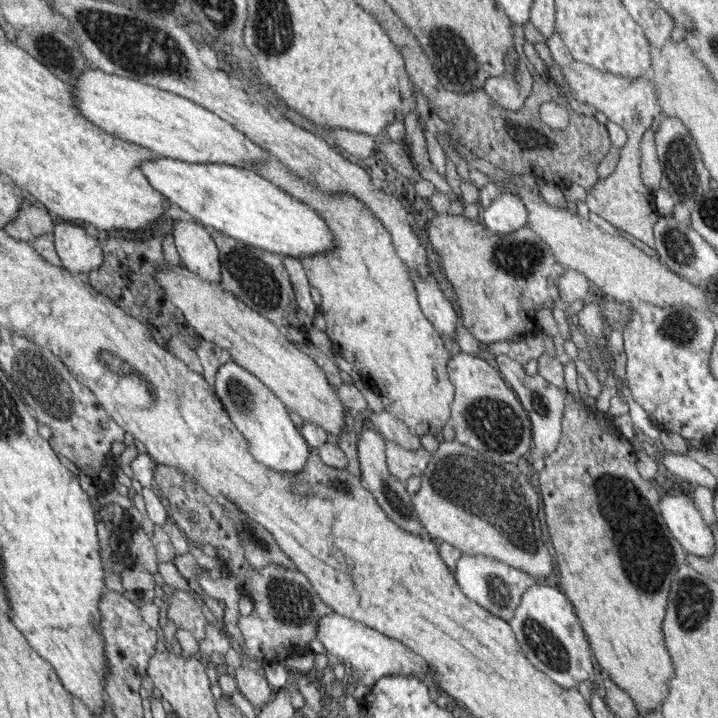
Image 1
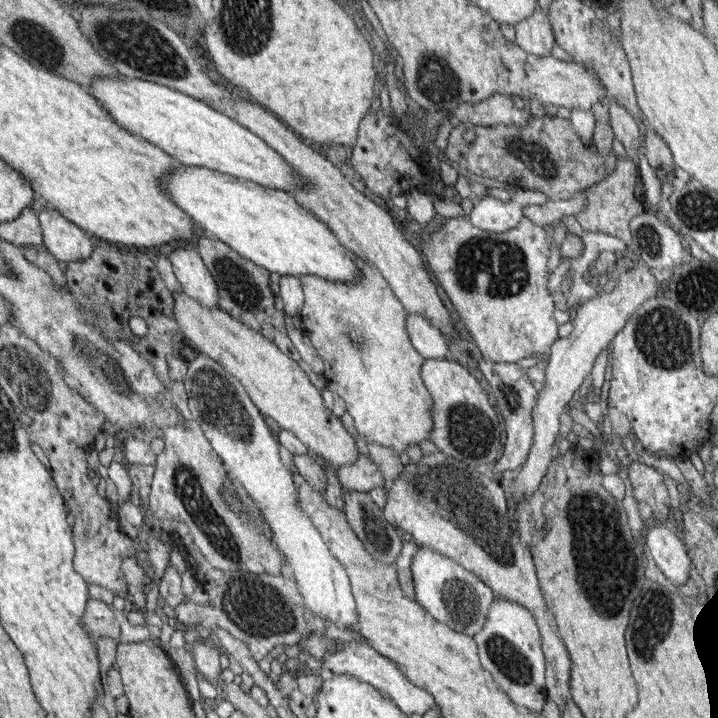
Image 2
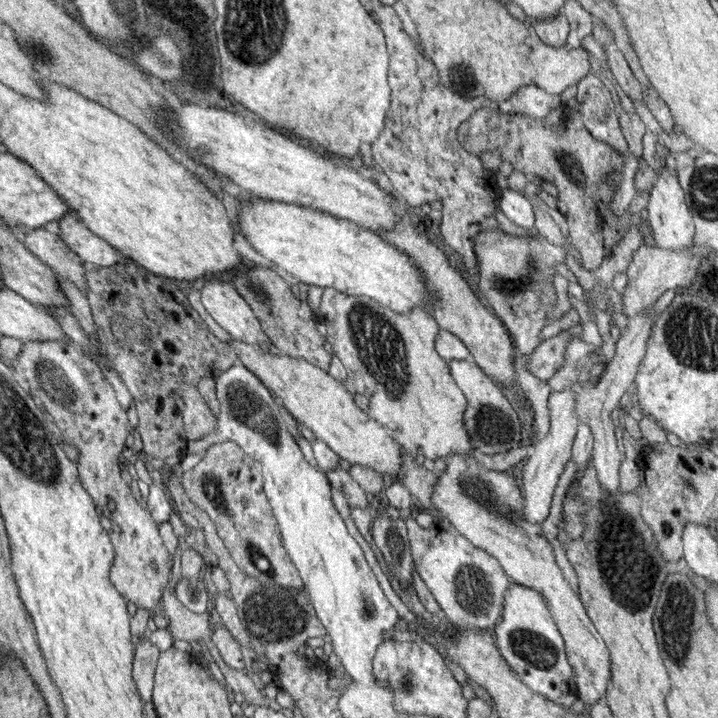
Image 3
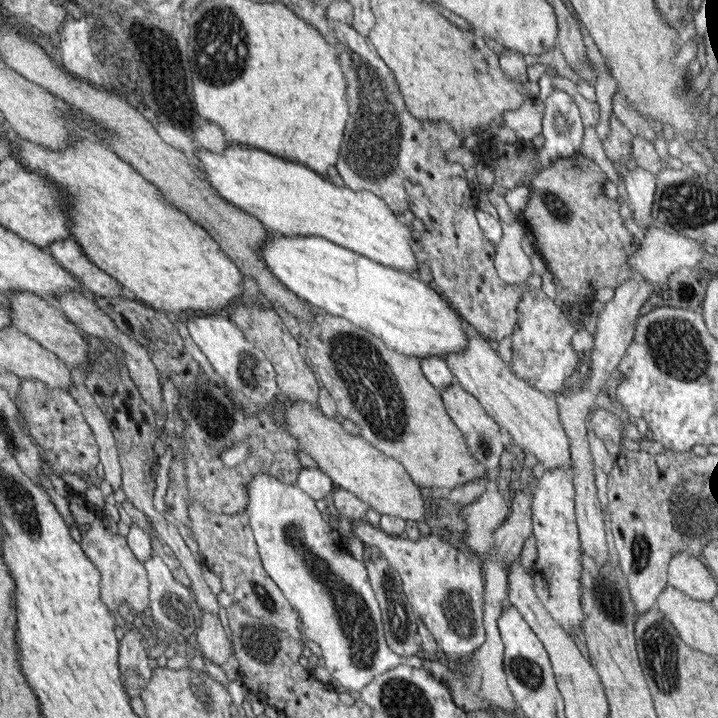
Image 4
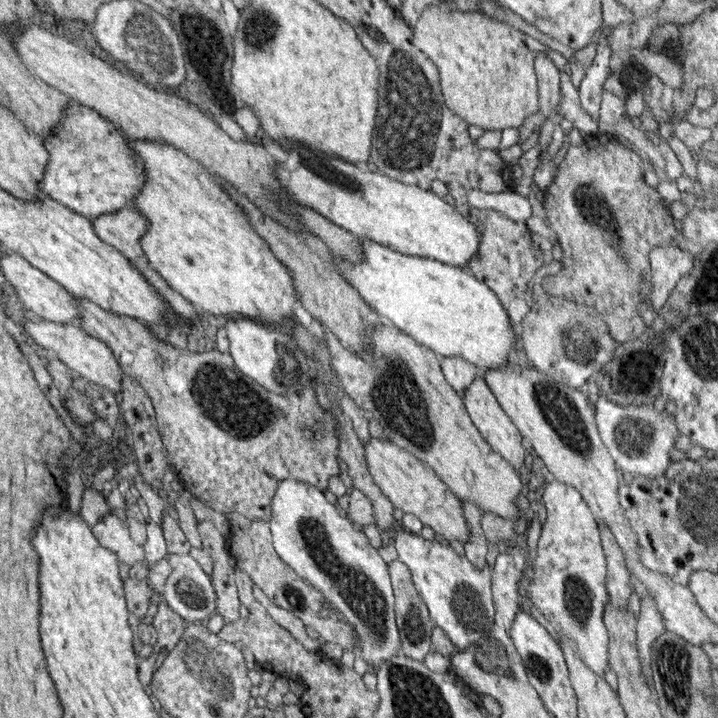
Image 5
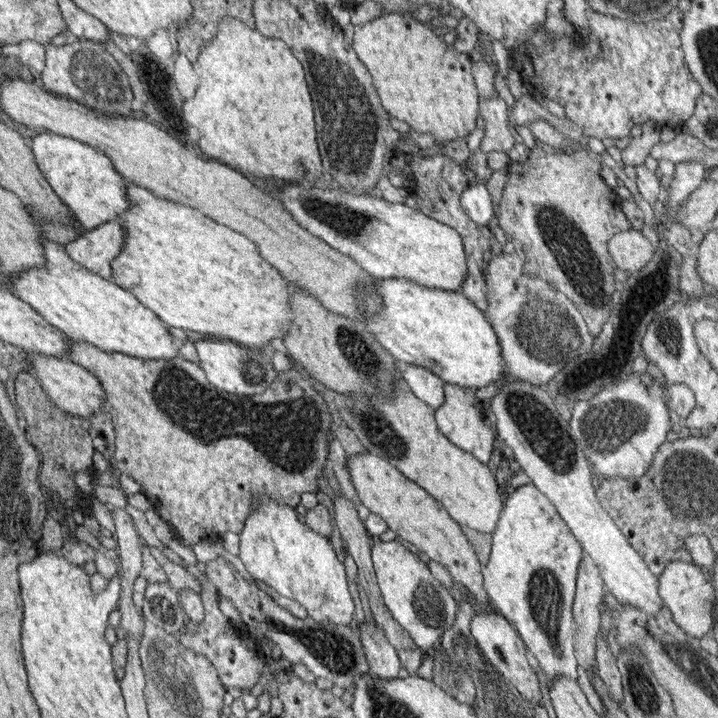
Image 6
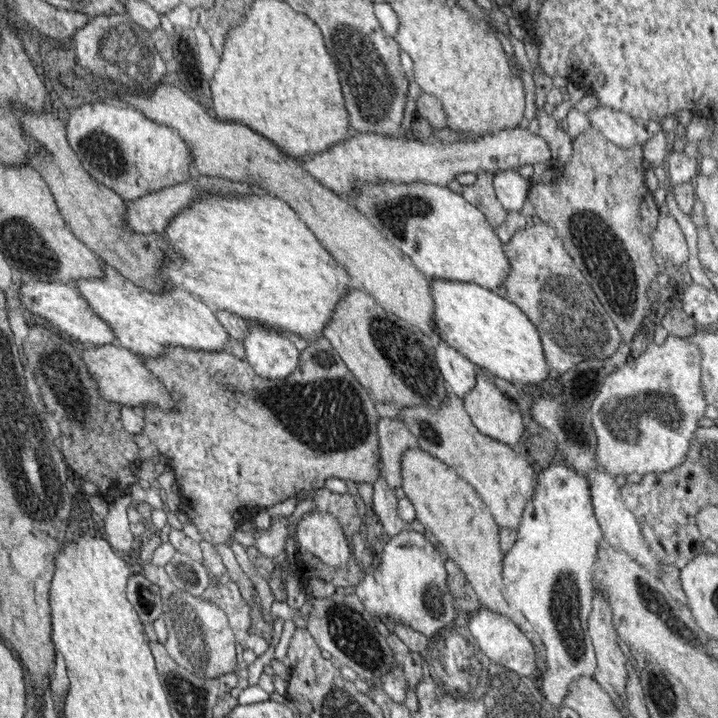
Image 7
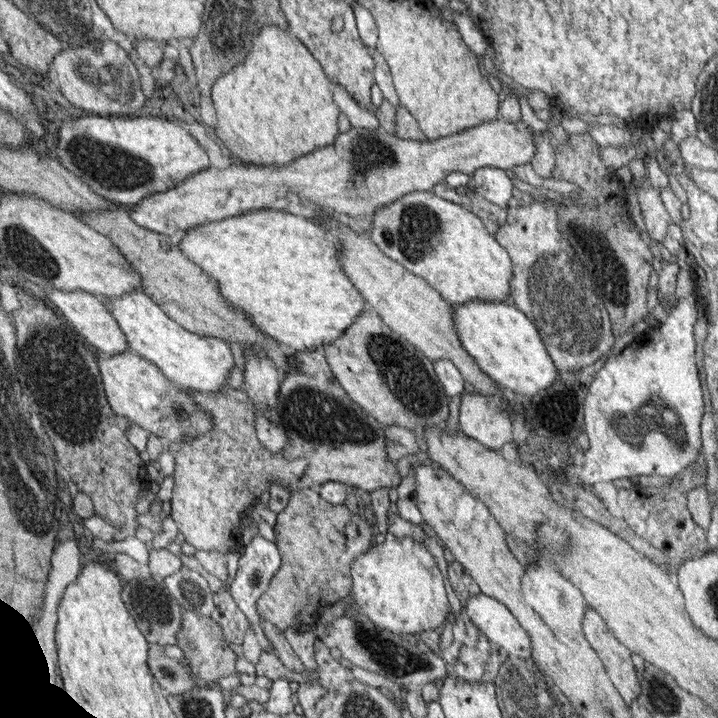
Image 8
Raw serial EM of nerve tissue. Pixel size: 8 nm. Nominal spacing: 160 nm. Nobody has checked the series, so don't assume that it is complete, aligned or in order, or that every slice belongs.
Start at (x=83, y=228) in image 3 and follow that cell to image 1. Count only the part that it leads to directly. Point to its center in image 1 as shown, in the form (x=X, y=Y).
(x=79, y=252)

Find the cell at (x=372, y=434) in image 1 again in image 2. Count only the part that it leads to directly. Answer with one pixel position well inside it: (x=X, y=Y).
(x=382, y=542)

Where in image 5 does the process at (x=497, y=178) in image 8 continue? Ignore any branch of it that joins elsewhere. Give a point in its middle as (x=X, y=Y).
(x=511, y=204)

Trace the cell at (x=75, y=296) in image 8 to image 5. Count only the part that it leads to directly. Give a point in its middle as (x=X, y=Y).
(x=41, y=295)

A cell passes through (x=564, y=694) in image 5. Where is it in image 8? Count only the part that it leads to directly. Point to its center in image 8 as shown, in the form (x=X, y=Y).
(x=498, y=624)

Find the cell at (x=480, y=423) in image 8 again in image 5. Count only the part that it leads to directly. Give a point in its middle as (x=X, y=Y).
(x=487, y=417)

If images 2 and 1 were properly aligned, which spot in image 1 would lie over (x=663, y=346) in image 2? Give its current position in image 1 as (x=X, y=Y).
(x=681, y=339)

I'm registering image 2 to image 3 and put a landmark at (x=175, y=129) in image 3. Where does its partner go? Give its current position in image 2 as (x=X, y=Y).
(x=159, y=122)

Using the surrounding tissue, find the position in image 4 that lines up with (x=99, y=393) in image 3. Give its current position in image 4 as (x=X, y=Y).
(x=78, y=421)

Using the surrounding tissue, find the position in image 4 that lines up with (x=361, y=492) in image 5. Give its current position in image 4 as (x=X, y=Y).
(x=340, y=497)

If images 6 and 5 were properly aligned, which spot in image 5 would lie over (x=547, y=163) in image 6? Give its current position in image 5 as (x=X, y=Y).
(x=592, y=157)

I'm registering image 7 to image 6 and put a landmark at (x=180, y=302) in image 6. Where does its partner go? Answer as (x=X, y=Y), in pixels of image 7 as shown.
(x=212, y=279)

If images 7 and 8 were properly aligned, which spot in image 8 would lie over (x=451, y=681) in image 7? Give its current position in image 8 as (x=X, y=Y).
(x=467, y=670)

